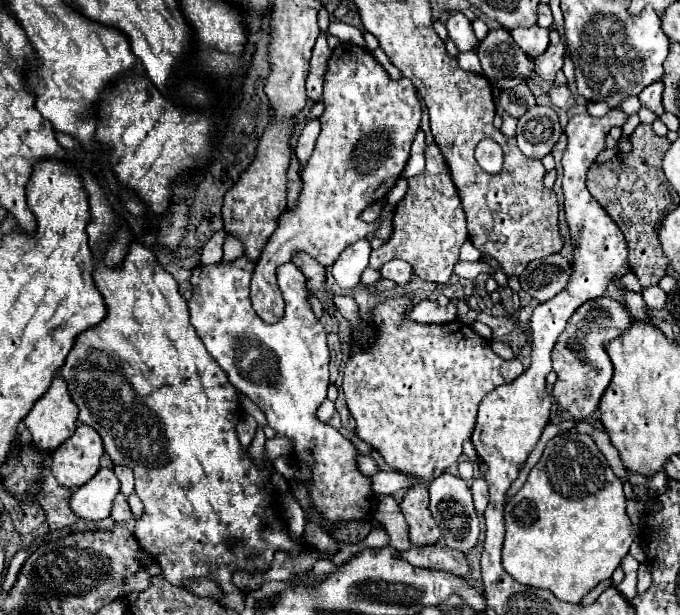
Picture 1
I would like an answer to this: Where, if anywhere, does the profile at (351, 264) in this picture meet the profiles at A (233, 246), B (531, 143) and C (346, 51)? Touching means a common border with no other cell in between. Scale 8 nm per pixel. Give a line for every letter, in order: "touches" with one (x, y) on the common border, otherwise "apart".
A: apart
B: apart
C: touches (347, 247)

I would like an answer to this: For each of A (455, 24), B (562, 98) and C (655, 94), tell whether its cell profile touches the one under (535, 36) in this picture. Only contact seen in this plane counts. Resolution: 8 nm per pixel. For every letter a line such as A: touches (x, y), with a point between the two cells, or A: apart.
A: apart
B: apart
C: apart

